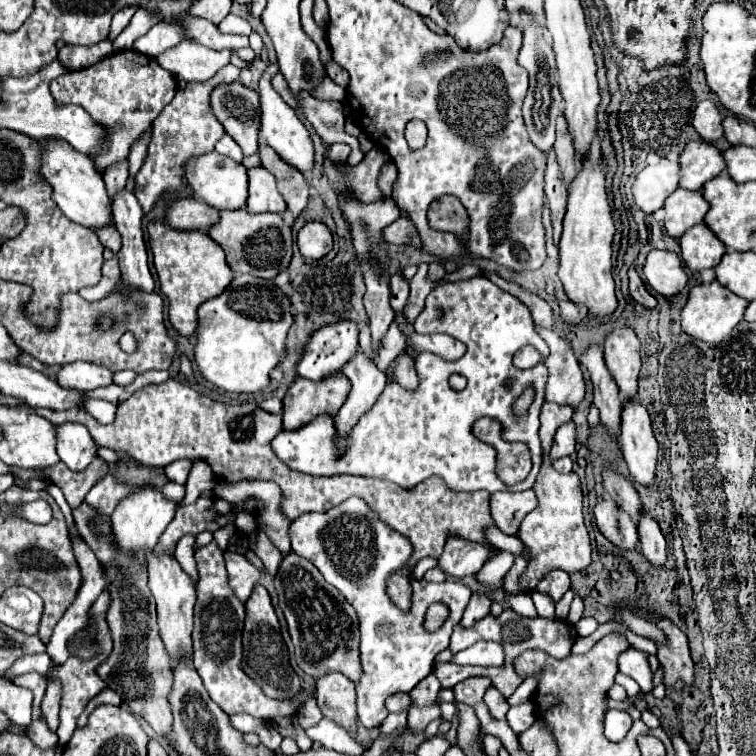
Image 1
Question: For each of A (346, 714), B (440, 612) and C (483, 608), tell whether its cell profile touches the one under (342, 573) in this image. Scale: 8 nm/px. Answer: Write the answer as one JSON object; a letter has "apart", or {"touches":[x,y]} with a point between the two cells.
{"A":{"touches":[356,701]},"B":{"touches":[425,614]},"C":{"touches":[465,608]}}

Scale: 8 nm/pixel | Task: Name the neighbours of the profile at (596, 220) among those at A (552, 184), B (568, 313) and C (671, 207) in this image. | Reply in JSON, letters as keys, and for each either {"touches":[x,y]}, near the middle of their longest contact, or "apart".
{"A":{"touches":[566,203]},"B":{"touches":[572,302]},"C":"apart"}

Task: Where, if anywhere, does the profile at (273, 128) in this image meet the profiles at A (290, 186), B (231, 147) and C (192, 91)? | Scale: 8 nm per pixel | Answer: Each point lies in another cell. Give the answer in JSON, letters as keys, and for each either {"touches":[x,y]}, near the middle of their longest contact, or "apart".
{"A":{"touches":[286,161]},"B":"apart","C":"apart"}

